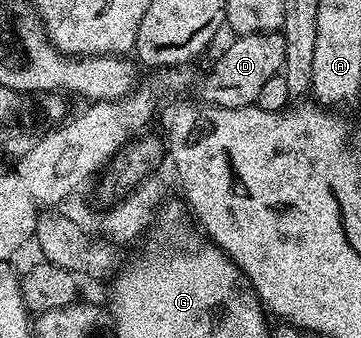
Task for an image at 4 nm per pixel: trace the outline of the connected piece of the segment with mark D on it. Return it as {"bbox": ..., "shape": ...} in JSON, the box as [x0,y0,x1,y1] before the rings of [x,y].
{"bbox":[200,32,285,109],"shape":[[[281,32],[243,33],[232,38],[234,41],[221,53],[213,70],[201,81],[200,100],[206,105],[238,109],[256,105],[259,90],[267,79],[278,76],[285,68],[285,40]]]}

